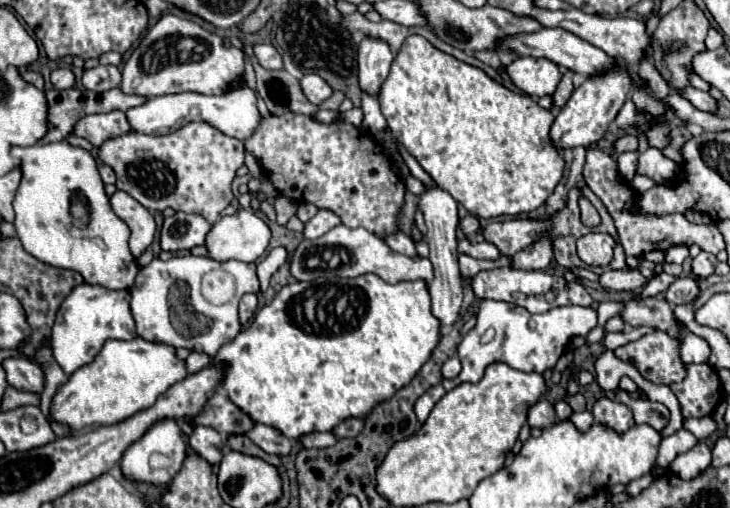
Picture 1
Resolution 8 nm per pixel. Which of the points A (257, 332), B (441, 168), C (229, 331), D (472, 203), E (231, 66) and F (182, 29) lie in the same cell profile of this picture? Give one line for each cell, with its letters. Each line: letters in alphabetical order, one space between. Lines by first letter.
A
B D
C
E F

